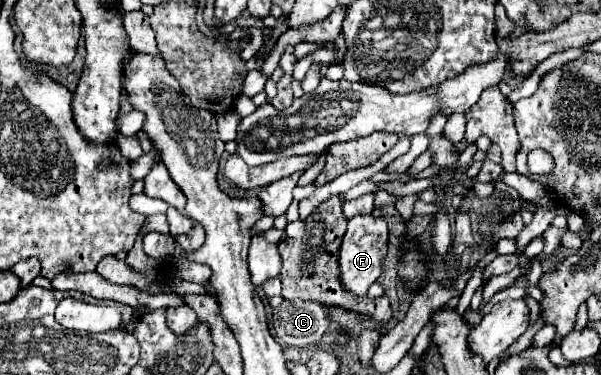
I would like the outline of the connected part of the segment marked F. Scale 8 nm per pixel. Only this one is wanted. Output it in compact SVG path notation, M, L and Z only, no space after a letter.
M359 214L353 216L349 220L347 232L343 236L343 244L341 244L341 256L339 256L339 264L341 264L341 282L343 286L357 296L365 296L367 288L381 276L383 272L383 261L388 251L389 229L385 218L377 218L373 214Z

